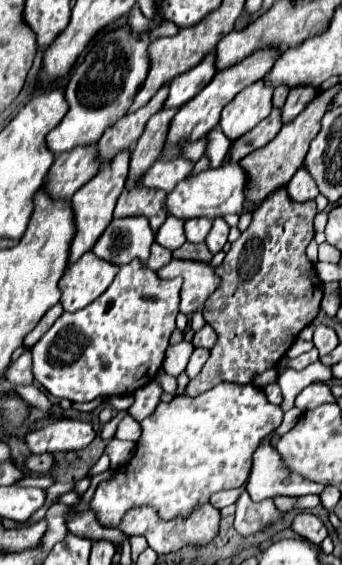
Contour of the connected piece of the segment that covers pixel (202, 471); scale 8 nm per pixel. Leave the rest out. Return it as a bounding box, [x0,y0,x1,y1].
[91,383,283,525]

